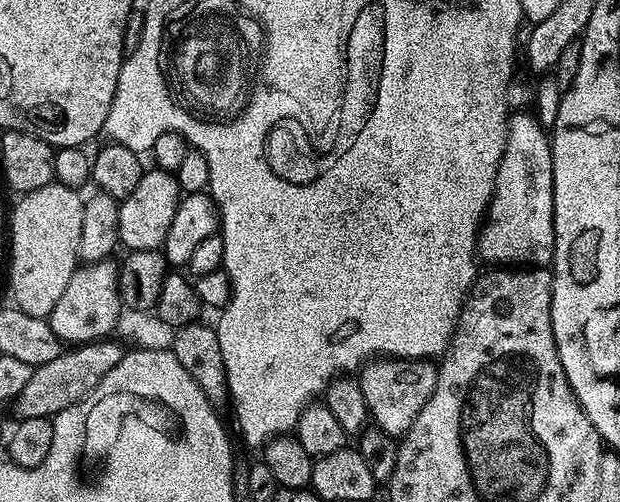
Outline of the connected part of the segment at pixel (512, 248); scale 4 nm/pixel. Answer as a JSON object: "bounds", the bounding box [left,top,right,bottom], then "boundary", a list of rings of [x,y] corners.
{"bounds":[477,112,557,267],"boundary":[[[514,112],[509,119],[509,136],[505,139],[505,150],[497,168],[493,197],[477,235],[477,253],[482,262],[497,261],[493,263],[505,267],[528,263],[537,267],[548,262],[553,255],[557,239],[553,230],[553,146],[546,126],[530,113]]]}

